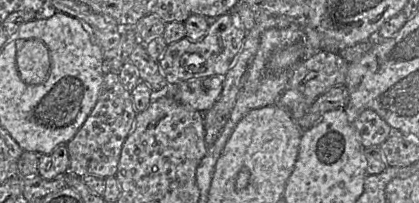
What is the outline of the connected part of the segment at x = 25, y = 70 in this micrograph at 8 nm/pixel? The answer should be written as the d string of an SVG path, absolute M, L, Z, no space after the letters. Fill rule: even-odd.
M27 39L16 52L16 64L19 76L25 84L42 84L50 73L49 50L41 40Z

